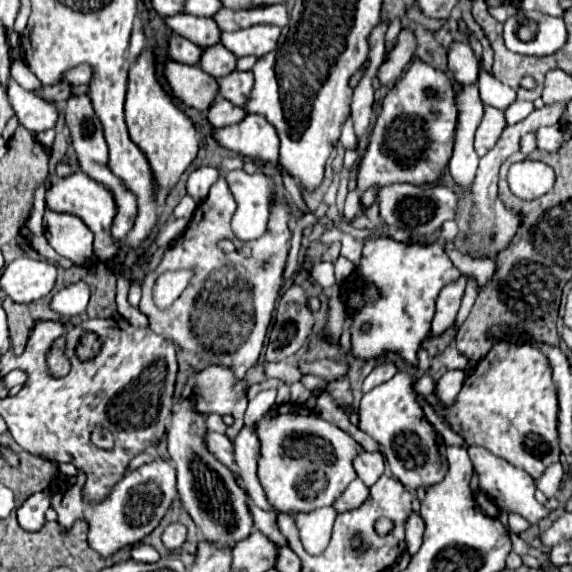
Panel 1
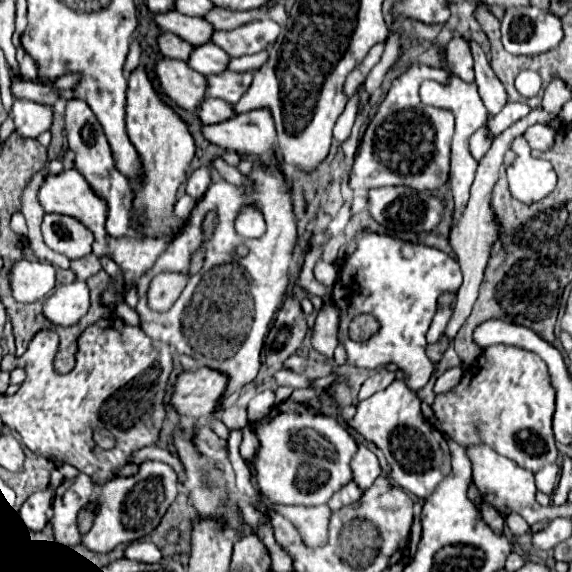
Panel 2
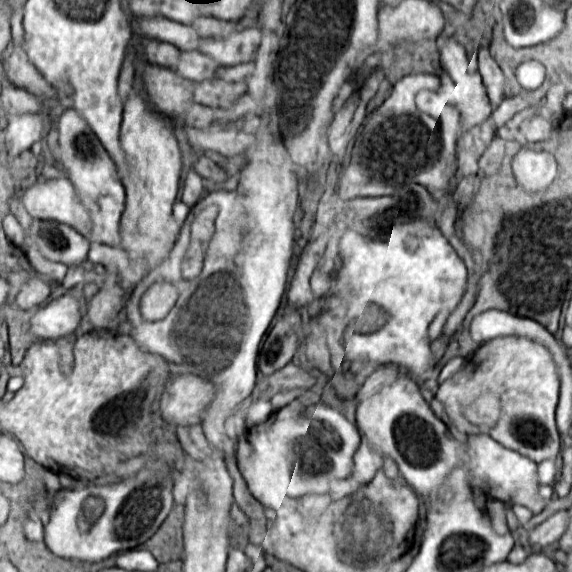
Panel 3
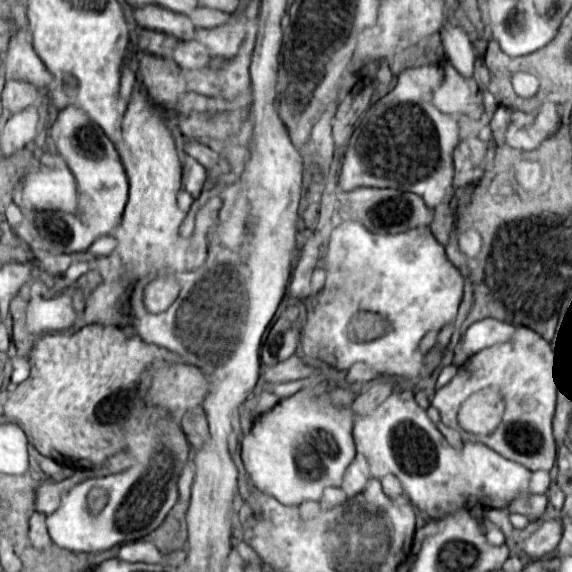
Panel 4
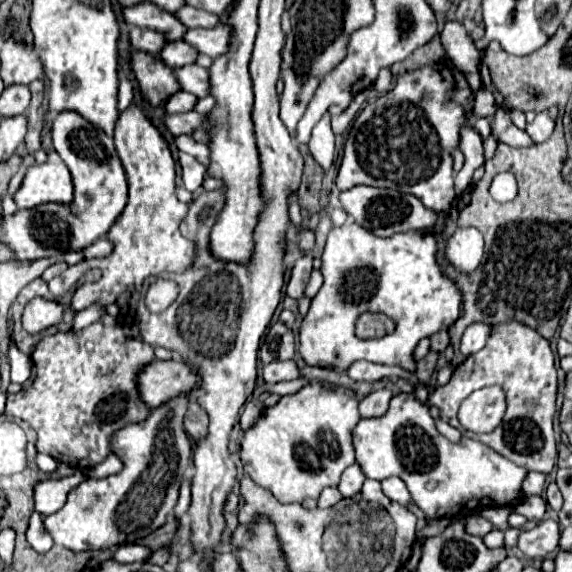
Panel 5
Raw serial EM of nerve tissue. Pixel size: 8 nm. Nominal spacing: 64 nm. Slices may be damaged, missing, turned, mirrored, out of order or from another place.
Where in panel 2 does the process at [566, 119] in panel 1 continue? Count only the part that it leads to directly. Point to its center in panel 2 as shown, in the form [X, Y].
[571, 109]

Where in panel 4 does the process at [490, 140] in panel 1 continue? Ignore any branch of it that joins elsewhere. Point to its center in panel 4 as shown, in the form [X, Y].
[462, 157]

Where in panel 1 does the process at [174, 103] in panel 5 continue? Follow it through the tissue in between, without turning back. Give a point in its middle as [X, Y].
[223, 114]

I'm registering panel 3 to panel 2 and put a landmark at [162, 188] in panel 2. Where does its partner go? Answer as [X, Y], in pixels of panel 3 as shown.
[158, 197]

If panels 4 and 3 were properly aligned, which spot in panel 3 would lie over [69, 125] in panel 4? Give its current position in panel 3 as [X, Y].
[65, 134]

